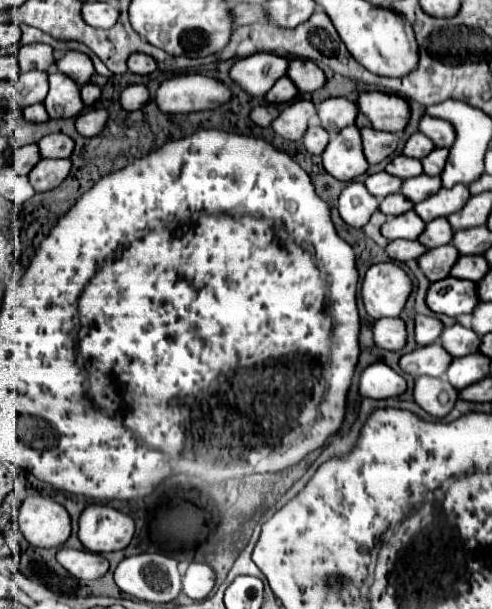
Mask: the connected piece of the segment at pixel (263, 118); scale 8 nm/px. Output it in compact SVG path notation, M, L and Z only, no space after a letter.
M260 105L260 107L256 107L254 111L252 111L252 121L256 123L256 125L260 125L260 127L270 127L270 123L278 117L278 113L280 113L280 109L276 107L276 105Z

